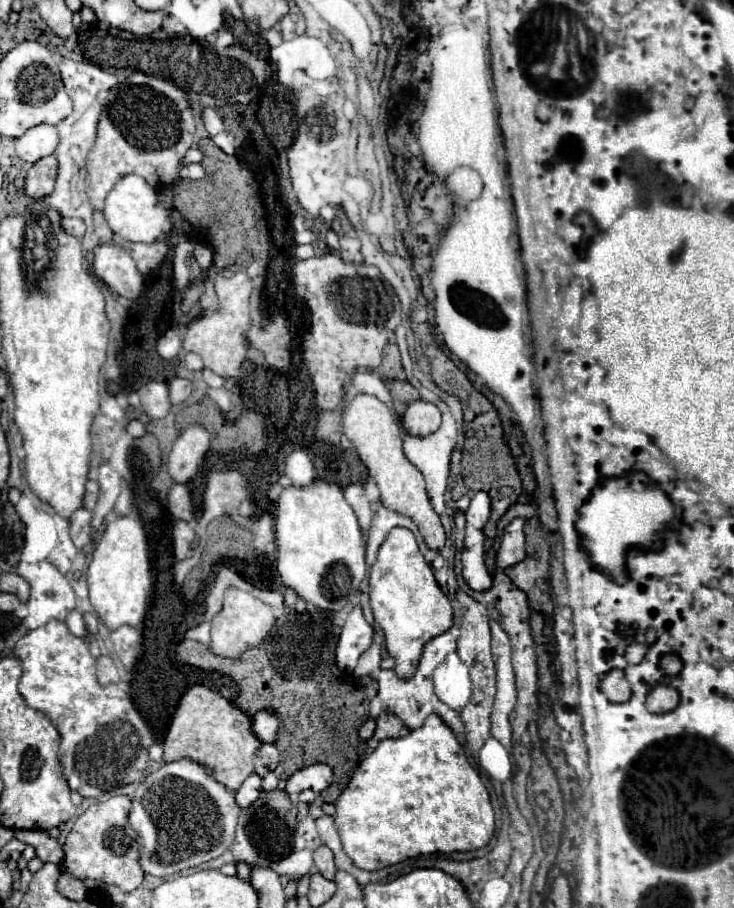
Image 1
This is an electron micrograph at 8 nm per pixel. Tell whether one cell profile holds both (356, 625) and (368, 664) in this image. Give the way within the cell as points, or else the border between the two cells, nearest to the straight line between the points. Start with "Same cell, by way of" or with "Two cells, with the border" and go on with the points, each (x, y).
Two cells, with the border (353, 675), (356, 666), (359, 664), (359, 659), (372, 645), (375, 629)

